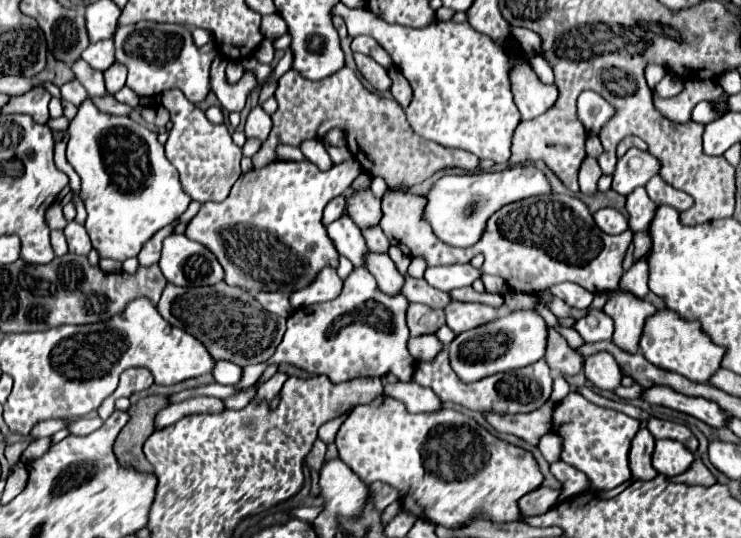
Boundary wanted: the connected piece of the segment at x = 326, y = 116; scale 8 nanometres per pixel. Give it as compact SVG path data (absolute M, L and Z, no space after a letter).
M348 66L318 82L306 80L298 72L288 70L280 78L276 100L278 110L272 114L274 128L262 148L252 156L254 168L262 168L276 160L274 150L278 142L299 147L304 140L322 138L330 128L340 128L346 134L346 142L354 158L372 176L382 176L388 188L396 188L400 184L420 184L446 166L458 166L468 172L478 170L478 158L474 154L456 148L444 148L432 140L420 138L406 122L406 114L400 104L396 100L388 100L374 92L368 92L354 70L350 70Z

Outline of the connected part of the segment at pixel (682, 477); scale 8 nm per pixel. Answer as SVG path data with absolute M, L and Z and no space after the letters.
M696 458L694 464L692 464L686 472L674 476L672 480L674 480L674 482L684 482L684 484L700 484L700 486L712 486L712 484L716 484L716 478L714 478L712 472L702 464L700 458Z

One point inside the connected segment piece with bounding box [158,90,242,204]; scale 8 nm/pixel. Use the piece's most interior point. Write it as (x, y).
(208, 162)

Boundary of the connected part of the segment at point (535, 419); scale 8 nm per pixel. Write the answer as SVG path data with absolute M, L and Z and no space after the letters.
M548 400L544 406L536 408L534 412L528 412L528 414L488 414L488 412L482 412L482 416L496 432L514 434L514 436L526 440L528 444L536 446L540 436L544 436L552 430L552 408L554 408L554 402Z

